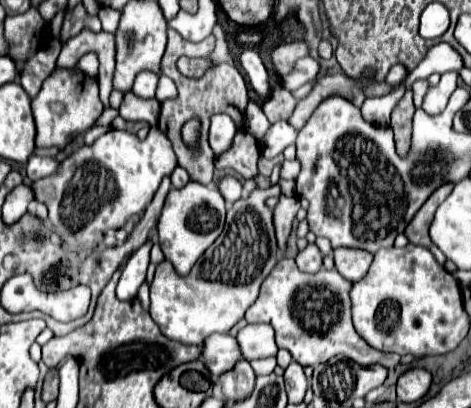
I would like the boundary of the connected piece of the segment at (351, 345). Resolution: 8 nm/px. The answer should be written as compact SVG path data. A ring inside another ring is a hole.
M281 259L275 269L269 273L269 277L263 281L261 285L261 293L257 297L257 301L247 309L245 319L247 323L269 323L275 329L275 337L277 337L277 345L287 349L293 359L297 363L301 363L303 367L307 365L319 365L329 361L335 355L343 355L349 357L353 361L357 361L359 365L383 365L387 369L393 369L399 365L401 357L393 355L393 353L381 353L373 347L369 347L369 343L365 343L365 339L361 339L361 335L357 335L355 327L353 327L353 319L351 319L351 299L349 299L349 291L351 291L351 281L347 281L343 275L339 275L337 271L329 271L329 269L321 269L317 273L303 273L299 271L299 267L295 265L295 259Z

